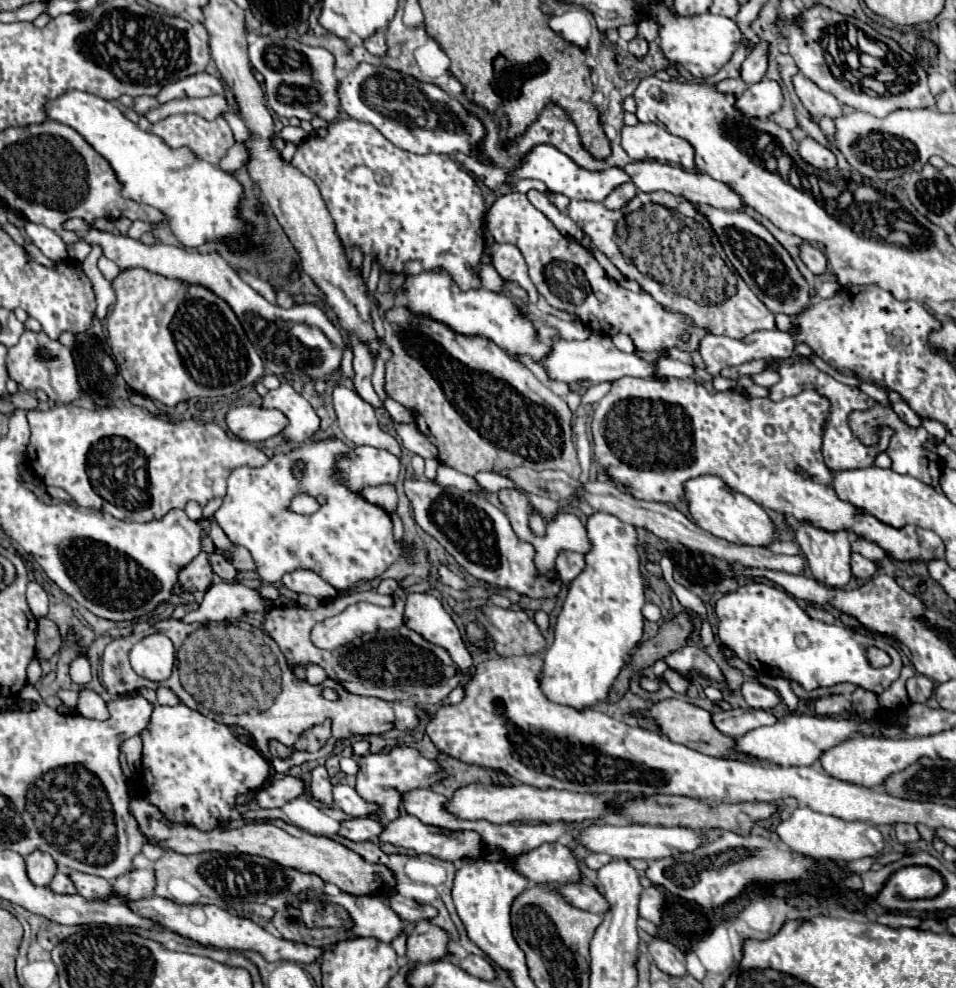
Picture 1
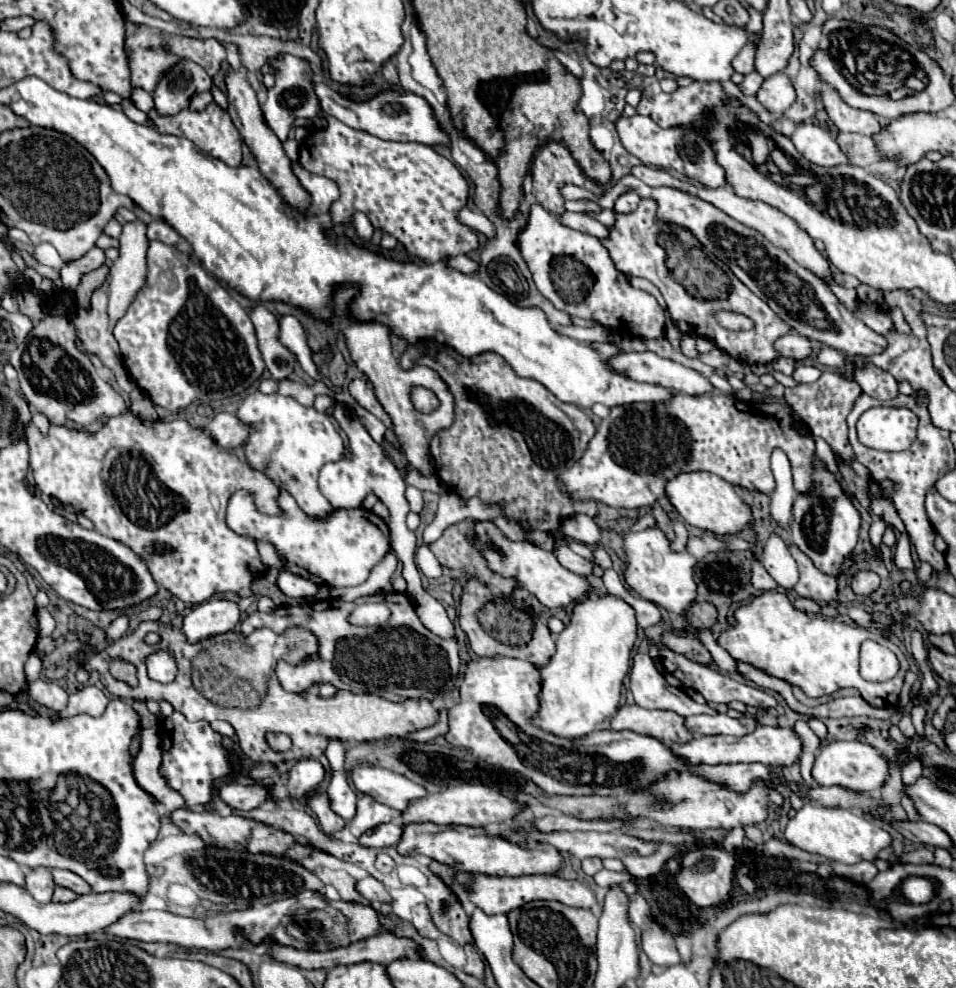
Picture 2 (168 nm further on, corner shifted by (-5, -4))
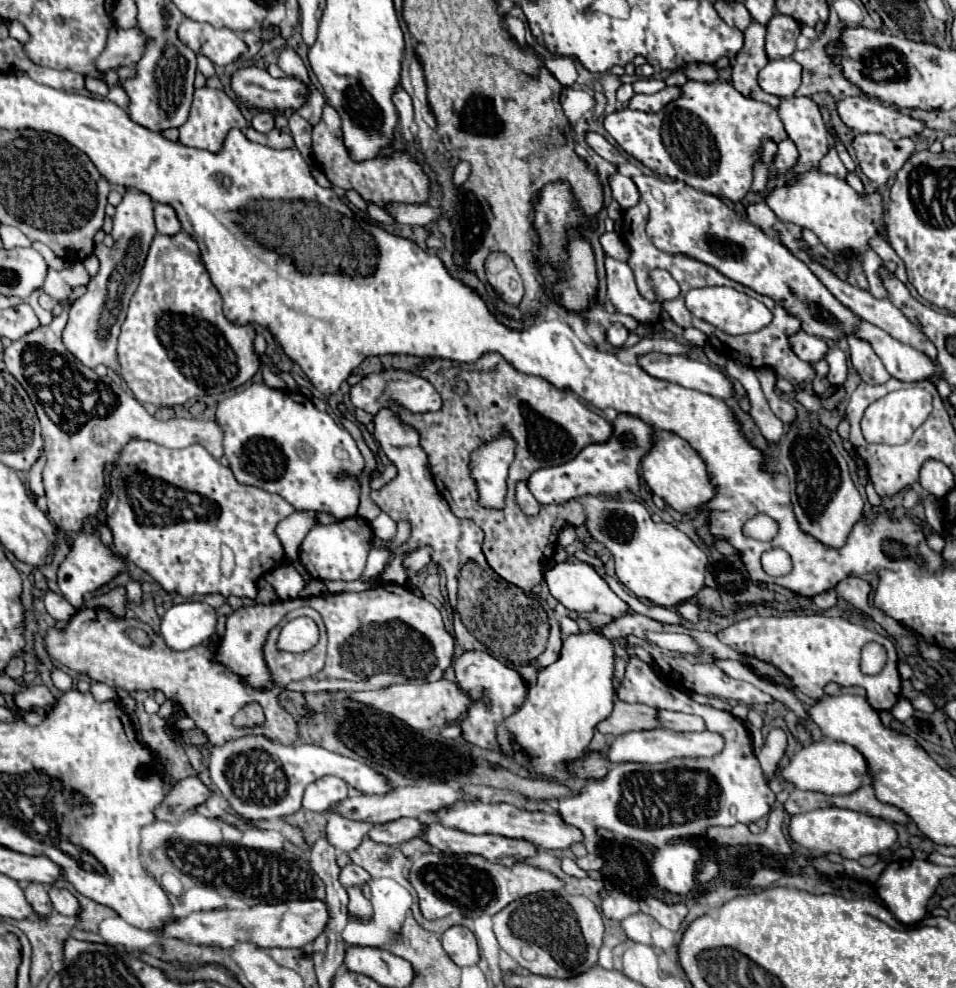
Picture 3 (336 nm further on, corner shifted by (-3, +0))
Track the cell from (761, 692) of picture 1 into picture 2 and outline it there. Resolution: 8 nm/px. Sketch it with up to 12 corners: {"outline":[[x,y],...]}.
{"outline":[[671,649],[661,663],[707,703],[777,707],[773,695]]}

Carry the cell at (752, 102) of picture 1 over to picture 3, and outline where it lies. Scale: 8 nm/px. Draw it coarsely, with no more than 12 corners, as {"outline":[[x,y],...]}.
{"outline":[[791,57],[771,59],[759,71],[763,91],[793,97],[803,67]]}

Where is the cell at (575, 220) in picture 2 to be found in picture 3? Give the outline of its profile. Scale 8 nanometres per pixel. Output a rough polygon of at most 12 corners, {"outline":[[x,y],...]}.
{"outline":[[615,231],[599,241],[609,257],[627,261],[627,245]]}

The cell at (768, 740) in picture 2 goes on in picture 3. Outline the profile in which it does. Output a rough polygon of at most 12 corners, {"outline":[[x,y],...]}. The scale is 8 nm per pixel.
{"outline":[[645,729],[613,737],[611,763],[665,763],[713,757],[723,737],[711,731]]}

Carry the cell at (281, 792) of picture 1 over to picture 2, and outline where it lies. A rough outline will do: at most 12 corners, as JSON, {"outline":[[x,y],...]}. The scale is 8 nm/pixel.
{"outline":[[237,783],[219,789],[231,809],[251,811],[269,801],[269,787]]}

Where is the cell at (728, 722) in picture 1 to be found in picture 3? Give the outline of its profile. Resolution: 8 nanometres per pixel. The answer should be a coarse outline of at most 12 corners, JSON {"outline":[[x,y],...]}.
{"outline":[[659,709],[657,725],[673,731],[703,731],[697,715]]}

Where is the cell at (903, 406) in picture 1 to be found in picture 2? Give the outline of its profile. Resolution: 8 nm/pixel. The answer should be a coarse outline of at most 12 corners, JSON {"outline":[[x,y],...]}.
{"outline":[[871,365],[855,369],[867,395],[889,401],[899,395],[895,377]]}

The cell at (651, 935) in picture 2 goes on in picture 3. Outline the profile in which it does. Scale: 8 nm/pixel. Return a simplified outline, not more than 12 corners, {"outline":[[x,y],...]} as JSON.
{"outline":[[635,913],[621,921],[625,935],[651,945],[651,931],[659,923],[647,913]]}

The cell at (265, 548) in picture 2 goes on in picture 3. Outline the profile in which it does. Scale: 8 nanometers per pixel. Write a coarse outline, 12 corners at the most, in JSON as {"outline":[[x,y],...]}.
{"outline":[[297,511],[277,525],[289,561],[313,525],[313,511]]}

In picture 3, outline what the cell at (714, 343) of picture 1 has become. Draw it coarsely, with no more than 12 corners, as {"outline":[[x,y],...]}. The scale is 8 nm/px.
{"outline":[[805,331],[793,335],[791,341],[803,361],[817,363],[829,351],[821,337]]}

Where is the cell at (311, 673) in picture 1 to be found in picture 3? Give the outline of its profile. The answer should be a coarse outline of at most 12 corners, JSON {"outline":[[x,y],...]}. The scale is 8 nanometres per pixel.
{"outline":[[323,777],[307,785],[303,807],[325,813],[347,797],[347,783]]}

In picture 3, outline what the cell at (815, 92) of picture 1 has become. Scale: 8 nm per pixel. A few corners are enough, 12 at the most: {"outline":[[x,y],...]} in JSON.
{"outline":[[845,97],[837,107],[857,133],[915,137],[921,119],[871,97]]}

